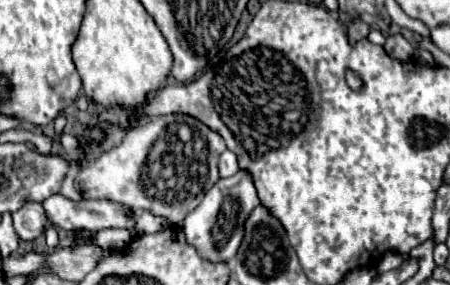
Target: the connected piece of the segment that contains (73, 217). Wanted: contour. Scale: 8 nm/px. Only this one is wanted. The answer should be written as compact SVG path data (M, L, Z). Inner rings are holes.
M52 195L42 203L46 217L60 229L66 231L100 231L104 227L124 227L134 229L136 221L128 217L128 209L118 203L106 203L104 199L98 201L72 201L64 195Z

